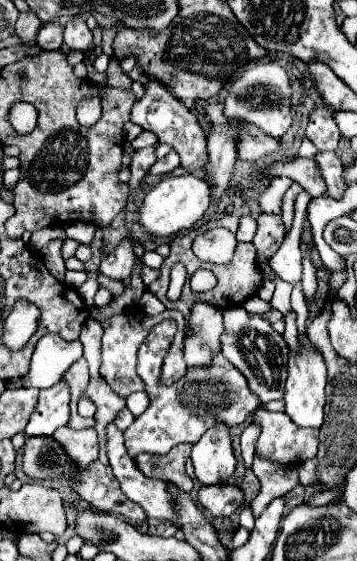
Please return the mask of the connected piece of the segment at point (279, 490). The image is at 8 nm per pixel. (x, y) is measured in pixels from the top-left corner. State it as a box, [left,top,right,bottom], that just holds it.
[249,457,299,519]

